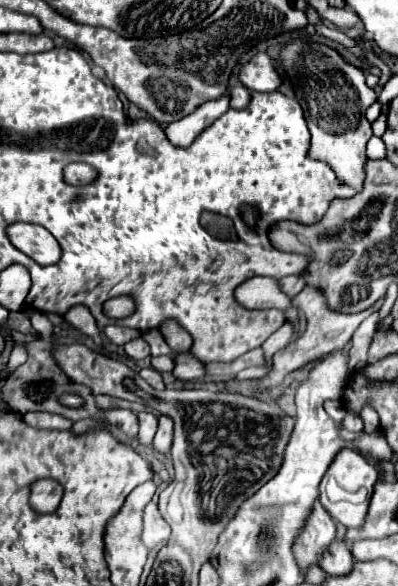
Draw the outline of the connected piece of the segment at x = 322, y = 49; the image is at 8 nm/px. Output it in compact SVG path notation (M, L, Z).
M294 42L284 46L280 62L284 64L286 76L294 84L296 100L306 114L312 134L310 156L328 162L340 180L360 192L368 160L366 142L372 138L372 126L366 118L366 110L378 100L376 92L366 86L364 72L348 64L336 50L314 42Z

